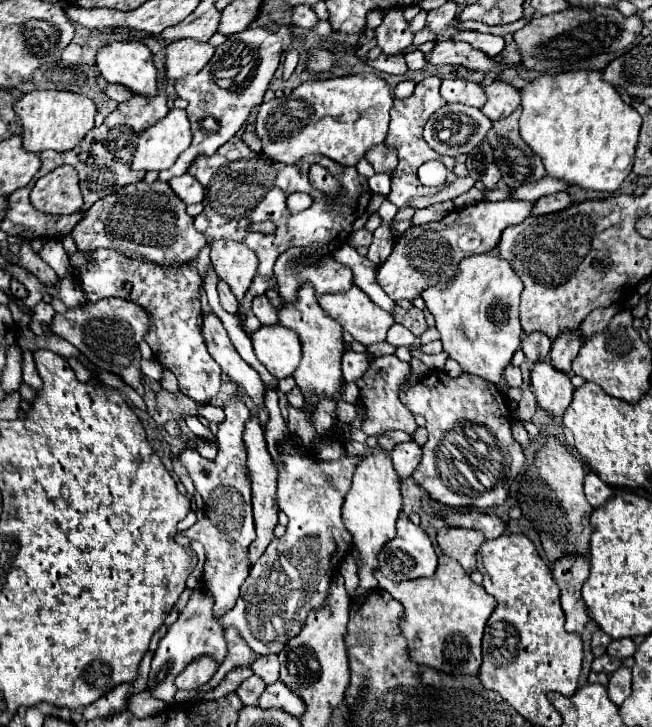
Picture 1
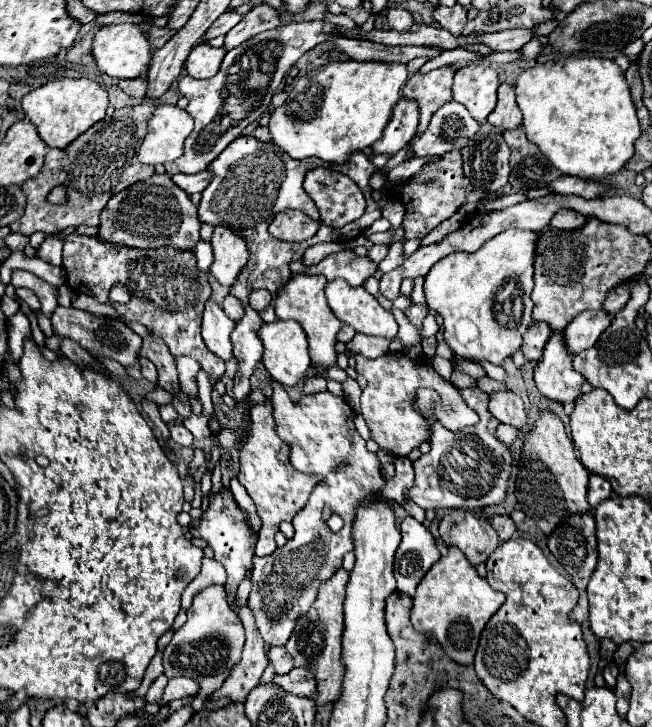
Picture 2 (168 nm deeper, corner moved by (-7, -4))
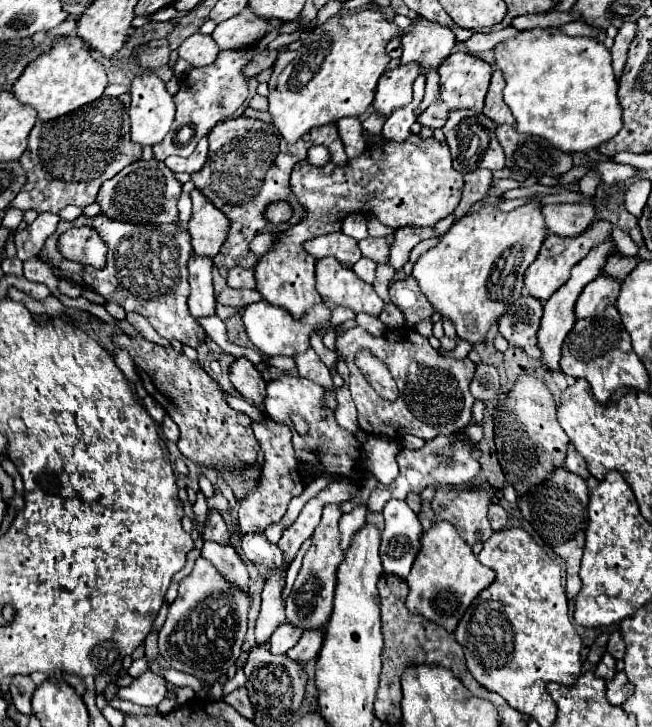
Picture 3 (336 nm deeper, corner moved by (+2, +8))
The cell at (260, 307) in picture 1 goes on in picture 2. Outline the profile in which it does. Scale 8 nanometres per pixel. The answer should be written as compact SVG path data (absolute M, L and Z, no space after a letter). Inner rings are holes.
M255 290L255 292L251 292L251 296L249 296L249 306L251 306L253 310L261 312L261 310L265 310L265 308L271 304L271 300L273 300L273 296L271 296L267 290Z

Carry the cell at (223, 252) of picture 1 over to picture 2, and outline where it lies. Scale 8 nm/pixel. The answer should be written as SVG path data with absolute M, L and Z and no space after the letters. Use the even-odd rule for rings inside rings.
M215 226L211 236L213 264L209 268L211 276L225 286L231 286L239 276L241 268L247 264L249 250L241 236L231 232L231 228Z

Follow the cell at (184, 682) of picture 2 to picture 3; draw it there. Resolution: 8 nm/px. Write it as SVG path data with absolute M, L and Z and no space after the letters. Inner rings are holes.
M146 670L128 688L120 688L116 696L138 706L158 706L164 700L166 692L168 692L166 678L162 674Z

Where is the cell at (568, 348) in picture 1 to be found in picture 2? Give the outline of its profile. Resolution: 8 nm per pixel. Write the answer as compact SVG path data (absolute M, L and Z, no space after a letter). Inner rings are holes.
M581 312L567 324L565 328L565 344L573 354L583 352L585 348L591 348L591 344L597 342L601 332L611 324L613 316L609 312Z

